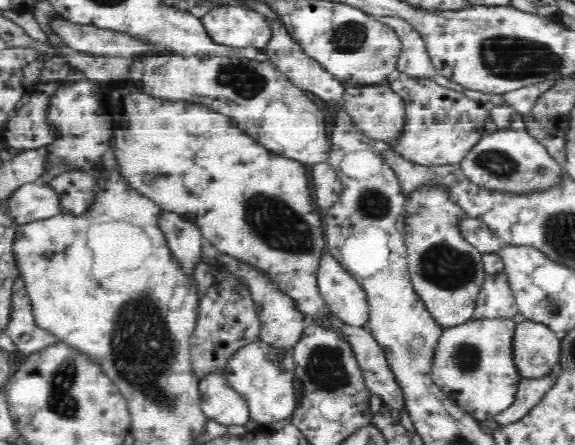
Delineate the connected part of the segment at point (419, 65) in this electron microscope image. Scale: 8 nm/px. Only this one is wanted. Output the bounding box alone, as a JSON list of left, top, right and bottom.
[377,16,437,81]

